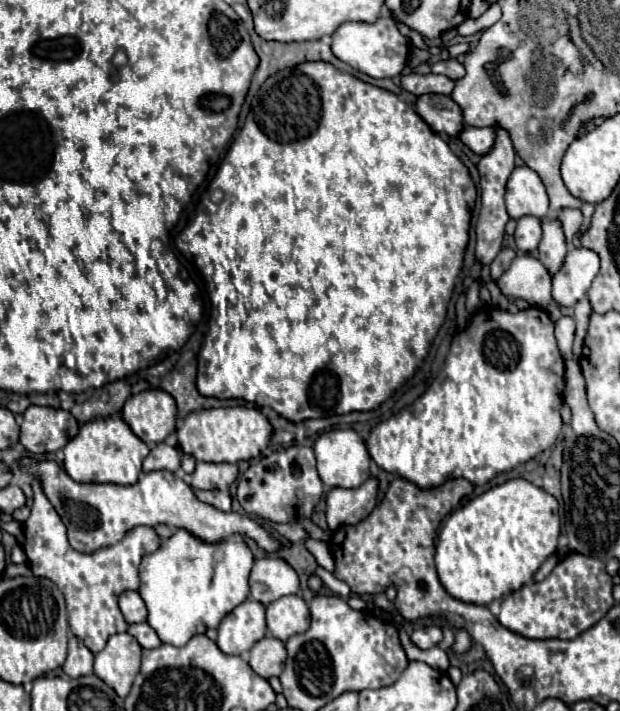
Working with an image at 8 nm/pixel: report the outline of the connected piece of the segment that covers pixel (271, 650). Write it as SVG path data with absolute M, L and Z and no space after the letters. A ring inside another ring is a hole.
M266 635L262 641L258 641L254 649L250 649L248 653L250 667L264 679L278 677L284 669L284 661L286 661L284 643L272 635Z

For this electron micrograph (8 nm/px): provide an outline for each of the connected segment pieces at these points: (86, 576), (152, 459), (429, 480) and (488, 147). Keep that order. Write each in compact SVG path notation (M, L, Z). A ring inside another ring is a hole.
M34 477L30 485L34 491L34 505L32 515L24 523L24 553L28 557L28 565L36 577L46 577L58 585L66 597L70 631L96 655L104 649L110 635L128 631L128 623L118 609L118 595L140 587L138 565L144 555L160 549L162 539L152 527L140 527L130 531L116 545L102 547L94 553L80 553L70 547L66 525L44 495L40 479Z
M158 443L150 449L148 457L142 463L142 471L150 473L150 471L158 471L158 469L166 469L166 471L176 471L180 467L180 451L176 447L170 447L166 443Z
M484 307L472 317L470 325L458 335L458 341L456 341L456 337L452 339L452 347L448 351L444 371L438 379L434 379L434 383L428 387L428 391L422 393L412 405L402 409L398 415L378 423L372 429L372 433L366 441L368 453L380 469L384 469L388 473L394 473L394 475L400 475L400 477L404 477L404 479L408 479L408 481L412 481L412 483L416 483L418 487L424 487L424 489L434 487L434 485L442 485L444 481L458 479L458 477L468 479L472 485L486 485L496 475L500 475L504 471L510 471L510 469L530 461L534 455L546 451L548 447L552 447L556 443L558 433L562 429L562 419L560 419L562 391L564 391L564 359L558 351L556 337L554 337L554 323L548 319L548 313L544 309L538 309L538 307L528 307L528 309L518 311L518 313L508 313L508 311L486 309Z
M466 127L460 135L460 141L468 145L476 155L488 155L496 143L496 133L492 129L474 129Z

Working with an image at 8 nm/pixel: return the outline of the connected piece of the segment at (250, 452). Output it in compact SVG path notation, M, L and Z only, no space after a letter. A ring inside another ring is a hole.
M218 407L190 413L178 427L178 449L196 461L238 463L248 461L268 445L272 427L260 409L254 407Z

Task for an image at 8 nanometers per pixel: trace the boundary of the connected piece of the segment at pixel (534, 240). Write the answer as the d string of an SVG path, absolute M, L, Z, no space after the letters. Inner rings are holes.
M520 217L518 227L514 233L516 245L524 253L532 253L538 249L538 243L542 239L542 223L538 217Z

